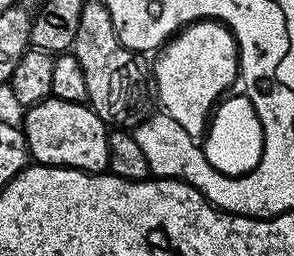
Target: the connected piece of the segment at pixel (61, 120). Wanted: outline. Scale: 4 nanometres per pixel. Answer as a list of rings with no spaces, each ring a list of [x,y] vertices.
[[[55,97],[44,99],[23,112],[22,130],[28,142],[28,154],[37,164],[49,167],[75,167],[78,171],[100,173],[108,166],[108,132],[109,128],[84,103],[62,101]]]

